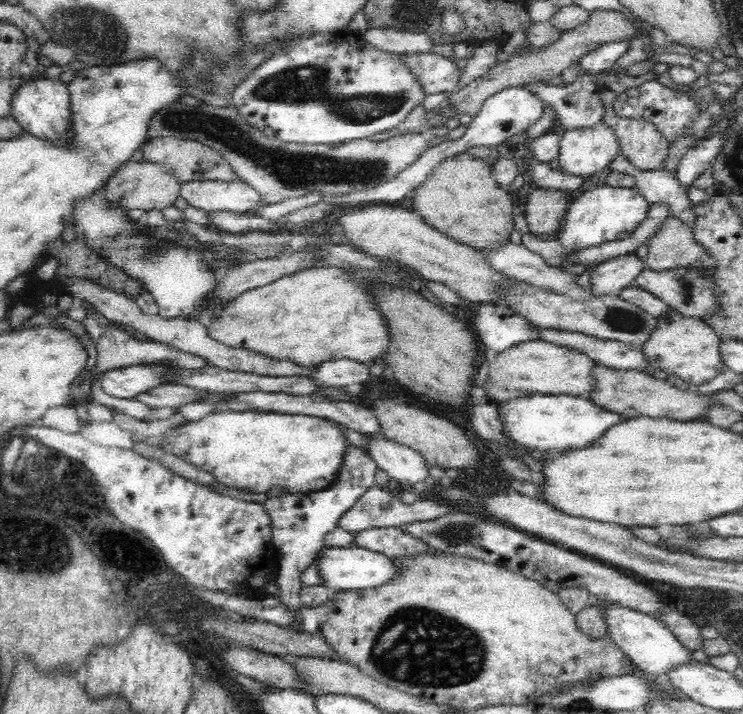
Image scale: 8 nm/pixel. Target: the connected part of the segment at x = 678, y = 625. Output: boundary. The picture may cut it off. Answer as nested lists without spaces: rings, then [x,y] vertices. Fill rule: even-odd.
[[[668,609],[658,611],[654,617],[663,623],[686,650],[693,651],[701,648],[702,638],[698,634],[698,626],[690,618],[680,616],[678,611]]]

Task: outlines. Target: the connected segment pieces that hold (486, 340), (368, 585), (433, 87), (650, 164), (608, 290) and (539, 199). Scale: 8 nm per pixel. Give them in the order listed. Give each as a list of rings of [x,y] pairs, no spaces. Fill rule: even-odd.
[[[479,303],[474,318],[474,334],[486,352],[492,350],[500,353],[508,350],[510,346],[538,340],[536,331],[533,325],[502,306]]]
[[[352,545],[348,548],[322,547],[314,558],[314,565],[318,570],[318,576],[322,580],[321,585],[332,591],[347,591],[350,589],[371,589],[384,585],[386,581],[392,581],[397,573],[397,564],[392,558],[386,558],[377,552],[370,552]]]
[[[400,53],[397,58],[413,72],[423,94],[430,96],[437,92],[456,90],[458,78],[462,76],[456,69],[453,58],[446,58],[436,53]]]
[[[610,102],[604,107],[603,122],[614,131],[619,152],[638,172],[662,170],[668,154],[669,143],[652,122],[645,119],[622,118]]]
[[[636,254],[611,258],[595,265],[590,272],[590,294],[592,297],[617,296],[620,290],[630,287],[634,278],[646,267]]]
[[[544,187],[529,194],[524,212],[527,231],[542,239],[558,236],[570,200],[562,192]]]

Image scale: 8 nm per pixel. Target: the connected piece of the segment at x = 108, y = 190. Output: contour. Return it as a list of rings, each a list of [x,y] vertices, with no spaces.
[[[130,161],[126,163],[126,166],[122,166],[118,172],[114,173],[114,176],[110,178],[103,188],[103,194],[105,194],[105,201],[109,202],[109,206],[117,207],[120,210],[161,211],[163,208],[172,206],[174,200],[178,198],[180,185],[174,175],[161,163]]]

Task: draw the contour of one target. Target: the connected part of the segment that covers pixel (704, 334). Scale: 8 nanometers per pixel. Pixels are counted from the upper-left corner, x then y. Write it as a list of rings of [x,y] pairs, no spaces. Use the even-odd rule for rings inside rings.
[[[671,307],[657,317],[658,325],[649,334],[648,340],[639,346],[644,359],[652,370],[674,374],[690,385],[708,382],[725,370],[718,355],[721,339],[698,317],[684,317]]]

